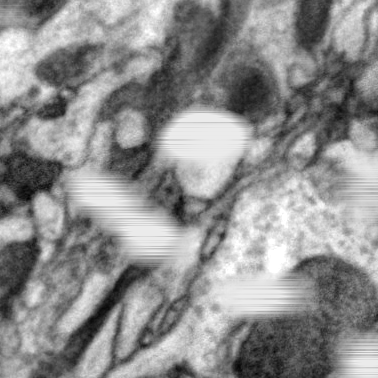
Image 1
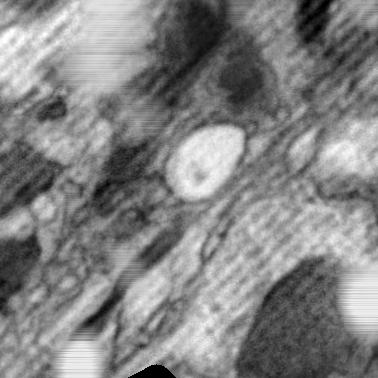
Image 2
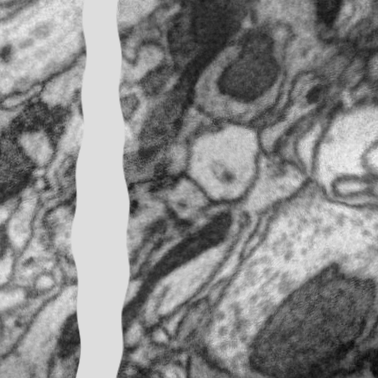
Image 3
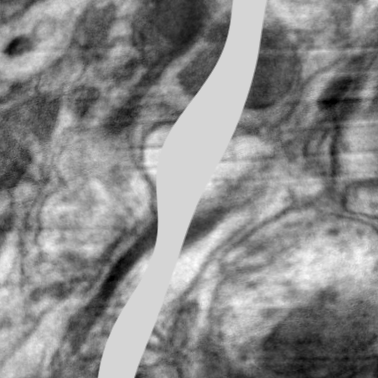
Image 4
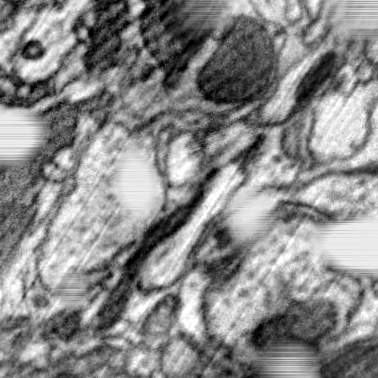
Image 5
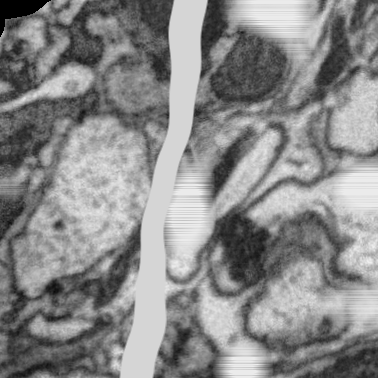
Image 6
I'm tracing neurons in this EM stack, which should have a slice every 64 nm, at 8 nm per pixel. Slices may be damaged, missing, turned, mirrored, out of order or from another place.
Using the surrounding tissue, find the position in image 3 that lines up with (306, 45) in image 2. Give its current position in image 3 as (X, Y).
(319, 45)

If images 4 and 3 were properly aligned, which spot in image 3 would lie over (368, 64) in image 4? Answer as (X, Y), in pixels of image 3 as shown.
(353, 57)

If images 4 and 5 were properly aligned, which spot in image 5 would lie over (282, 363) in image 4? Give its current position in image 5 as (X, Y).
(263, 358)

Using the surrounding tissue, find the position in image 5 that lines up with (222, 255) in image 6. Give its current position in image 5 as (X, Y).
(203, 253)

